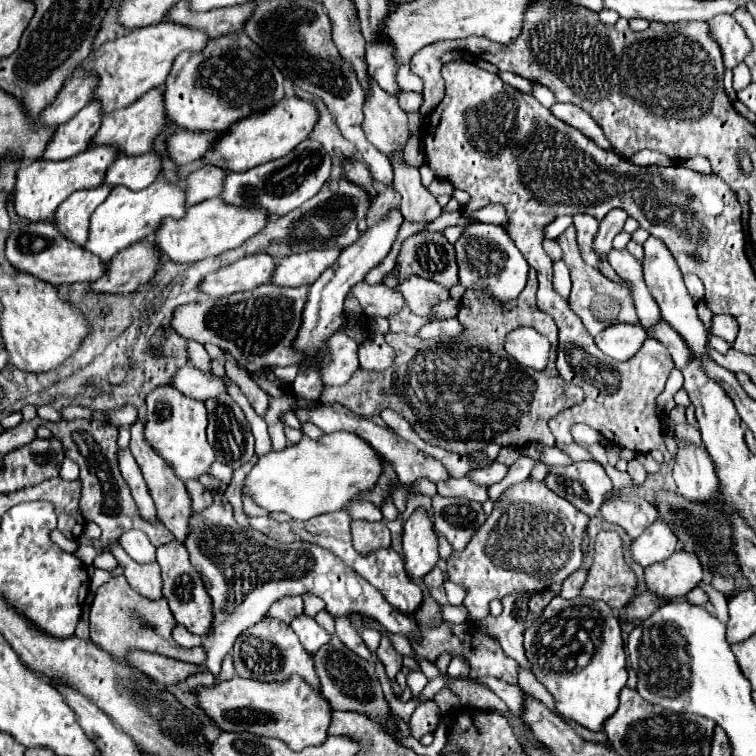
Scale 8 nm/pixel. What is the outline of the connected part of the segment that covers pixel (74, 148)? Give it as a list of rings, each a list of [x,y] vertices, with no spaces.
[[[93,100],[89,102],[75,118],[71,118],[67,124],[59,126],[55,134],[51,136],[51,144],[45,146],[45,152],[41,160],[67,160],[79,152],[85,152],[85,148],[91,144],[91,138],[97,134],[101,126],[101,108]]]

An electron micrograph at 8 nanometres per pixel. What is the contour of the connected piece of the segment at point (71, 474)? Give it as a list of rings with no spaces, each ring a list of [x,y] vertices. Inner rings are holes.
[[[67,460],[61,464],[61,470],[59,470],[59,476],[63,480],[77,480],[79,478],[79,466],[73,462],[73,460]]]

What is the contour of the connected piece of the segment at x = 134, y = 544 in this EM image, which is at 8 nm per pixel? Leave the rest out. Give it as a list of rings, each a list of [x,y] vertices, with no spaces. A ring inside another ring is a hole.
[[[127,530],[121,534],[119,544],[135,562],[153,562],[155,560],[155,546],[147,540],[147,534],[141,530]]]

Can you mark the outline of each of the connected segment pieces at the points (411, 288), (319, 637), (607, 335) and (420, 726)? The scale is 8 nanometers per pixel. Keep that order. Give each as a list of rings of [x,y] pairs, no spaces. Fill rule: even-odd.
[[[411,274],[409,278],[405,278],[401,282],[399,292],[401,292],[403,300],[407,302],[407,306],[411,308],[411,312],[415,312],[417,316],[423,316],[423,318],[429,318],[433,304],[449,298],[449,292],[443,286],[435,284],[433,280],[415,276],[415,274]]]
[[[307,614],[295,618],[291,622],[291,626],[293,626],[295,634],[299,636],[303,648],[309,654],[315,654],[321,646],[325,646],[331,640],[331,636],[327,632],[323,632],[323,628],[319,628],[319,624],[311,616],[307,616]]]
[[[613,324],[595,336],[595,344],[613,360],[629,360],[643,346],[647,332],[639,324]]]
[[[433,700],[419,704],[419,706],[415,708],[411,720],[409,720],[411,736],[419,740],[423,734],[435,730],[437,724],[439,724],[439,720],[441,720],[441,712],[439,712],[439,708],[437,708],[437,704],[435,704]]]

